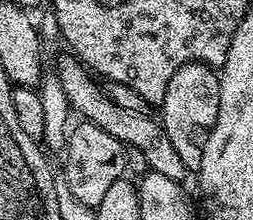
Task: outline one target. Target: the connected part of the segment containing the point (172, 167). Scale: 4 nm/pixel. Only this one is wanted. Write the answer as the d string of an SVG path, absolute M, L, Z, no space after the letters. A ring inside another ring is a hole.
M65 53L65 56L58 61L55 73L59 77L59 85L63 85L63 93L67 93L70 108L76 114L78 111L84 122L99 125L99 129L111 133L111 137L115 137L126 147L139 149L139 153L143 153L143 157L147 157L150 171L163 173L164 176L178 181L184 180L183 177L186 178L187 172L179 157L179 152L171 146L171 137L167 137L164 127L152 114L131 113L131 109L123 109L120 105L115 105L108 90L96 83L98 80L94 78L89 68L72 53Z

